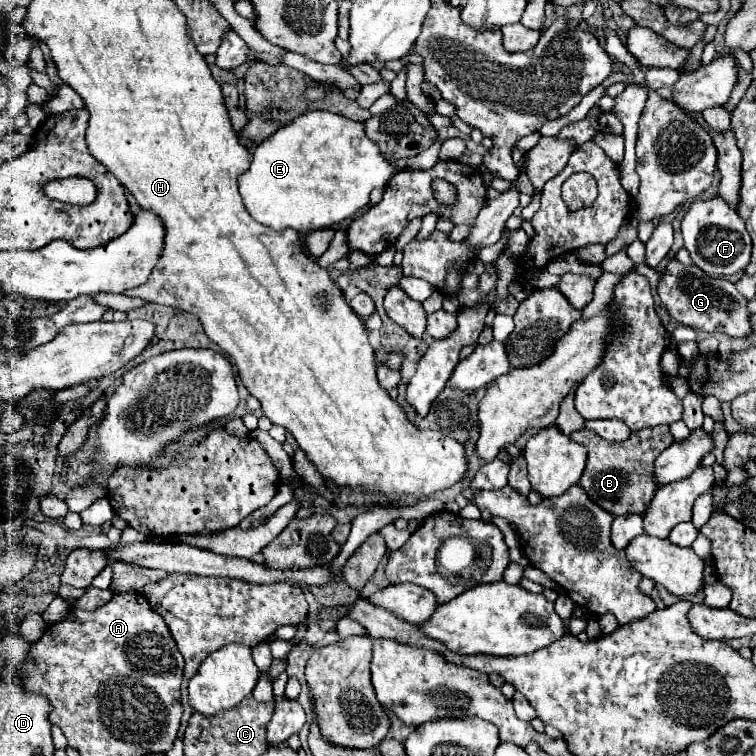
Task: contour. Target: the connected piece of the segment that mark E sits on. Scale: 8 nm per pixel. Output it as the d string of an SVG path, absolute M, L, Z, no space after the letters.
M310 110L280 130L270 134L264 142L260 142L254 150L254 162L250 170L240 178L240 194L252 218L260 224L266 224L274 230L294 228L296 232L310 232L330 228L358 210L362 210L370 202L370 192L374 188L384 188L386 182L398 172L392 162L382 158L380 148L366 138L364 124L352 122L346 116L332 114L326 110Z

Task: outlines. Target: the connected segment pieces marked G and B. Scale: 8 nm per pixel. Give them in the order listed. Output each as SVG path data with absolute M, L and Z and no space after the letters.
M672 260L666 274L660 278L658 294L670 318L678 324L706 332L722 332L736 338L746 338L752 334L748 300L734 288L732 282L710 278L698 266L684 266L678 260Z
M668 426L636 430L630 434L626 442L608 442L586 428L572 432L570 438L574 442L580 442L588 450L588 462L586 462L580 486L592 498L592 502L596 502L598 506L602 506L614 516L624 516L630 512L644 514L646 506L656 494L654 460L674 442Z

